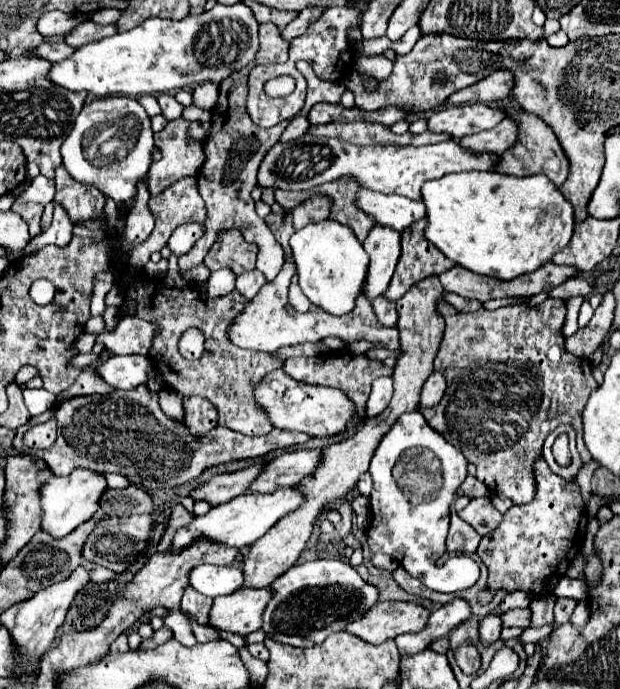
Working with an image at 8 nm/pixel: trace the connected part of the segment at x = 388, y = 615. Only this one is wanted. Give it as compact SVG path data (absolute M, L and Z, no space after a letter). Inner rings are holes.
M385 601L373 605L361 619L345 625L343 631L361 637L365 643L383 643L401 633L419 633L429 619L429 611L415 603Z

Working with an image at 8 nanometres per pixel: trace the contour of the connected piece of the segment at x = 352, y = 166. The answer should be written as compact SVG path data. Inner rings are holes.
M305 135L289 143L275 143L263 157L257 173L257 187L305 191L327 181L351 177L361 189L379 193L397 193L409 199L421 199L421 185L453 171L491 171L497 155L465 153L457 141L449 139L437 145L353 145L339 139Z

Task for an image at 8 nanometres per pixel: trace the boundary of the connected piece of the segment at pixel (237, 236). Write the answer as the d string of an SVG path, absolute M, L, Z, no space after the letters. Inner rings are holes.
M225 229L217 235L203 263L209 271L227 267L235 275L241 275L245 271L253 271L253 247L257 245L247 243L239 229Z

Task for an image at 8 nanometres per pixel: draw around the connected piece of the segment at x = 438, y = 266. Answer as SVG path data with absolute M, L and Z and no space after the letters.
M425 219L415 221L401 233L401 257L385 291L385 297L389 301L397 301L399 297L403 297L419 279L439 275L455 265L443 253L437 253L437 249L433 249L429 241L425 241L421 229L425 229Z

